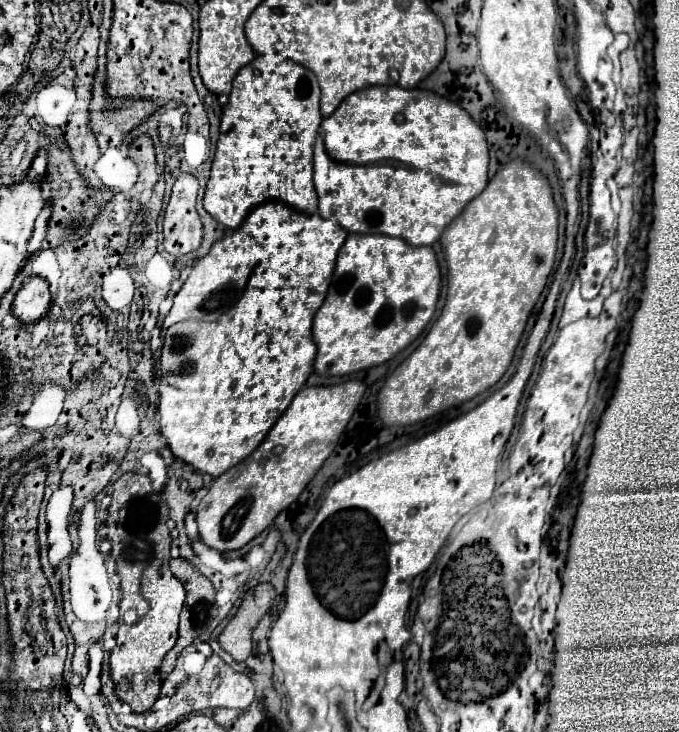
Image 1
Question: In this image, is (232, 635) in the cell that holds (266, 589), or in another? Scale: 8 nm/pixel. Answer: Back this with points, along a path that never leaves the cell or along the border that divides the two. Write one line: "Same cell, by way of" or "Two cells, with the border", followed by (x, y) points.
Same cell, by way of (254, 611)

